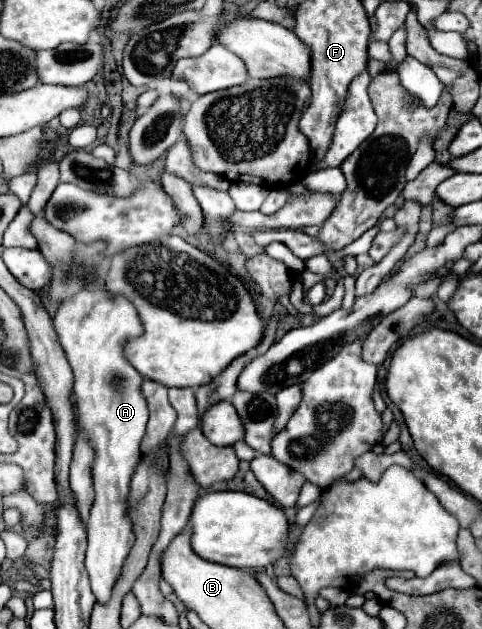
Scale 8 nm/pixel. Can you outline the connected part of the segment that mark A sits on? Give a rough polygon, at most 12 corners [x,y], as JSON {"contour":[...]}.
{"contour":[[73,295],[53,325],[95,453],[85,569],[107,603],[135,541],[131,473],[149,417],[121,341],[135,307]]}

